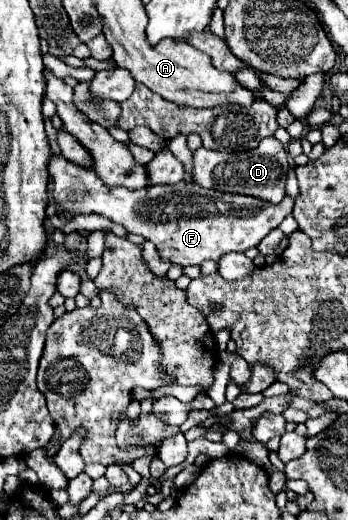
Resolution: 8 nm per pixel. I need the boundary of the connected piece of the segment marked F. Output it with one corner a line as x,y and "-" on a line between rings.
52,157
48,163
52,179
52,197
72,215
98,213
122,225
128,233
136,233
156,245
162,261
180,267
200,265
206,259
220,261
230,251
246,251
256,247
286,215
292,213
294,201
284,197
280,205
270,205
256,197
232,195
212,189
202,189
196,183
180,181
176,185
152,185
138,191
126,187
108,187
92,169
72,165
64,157

